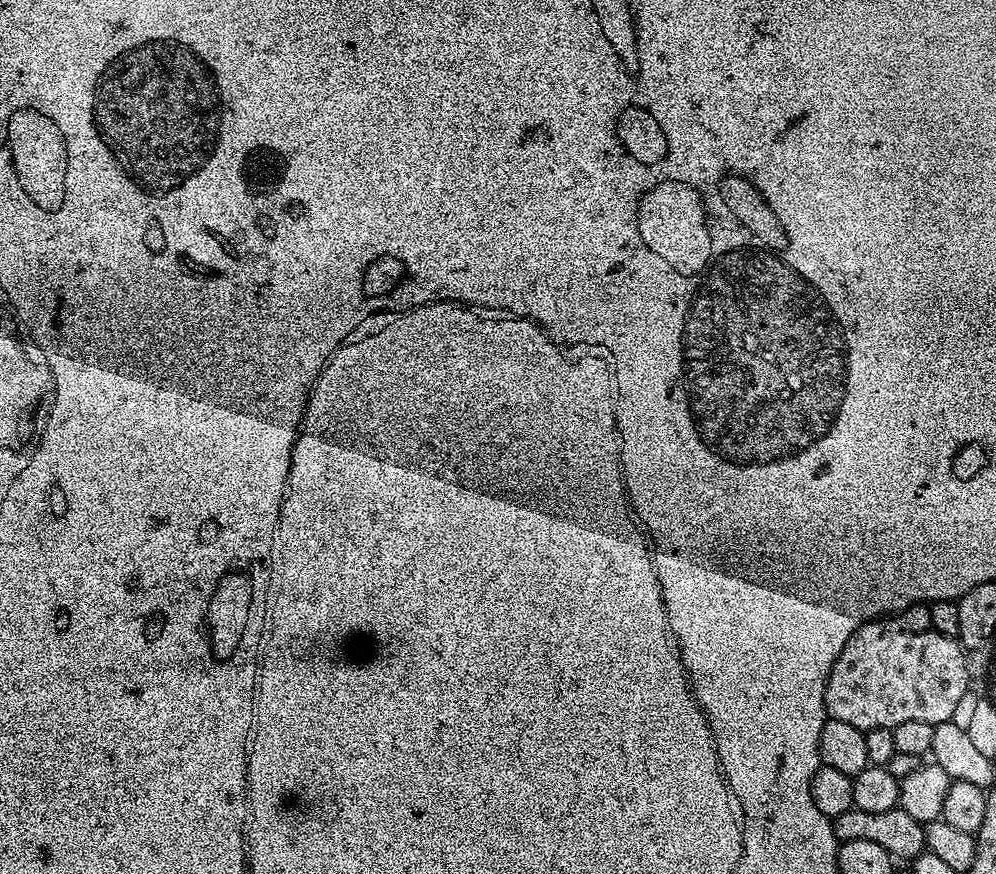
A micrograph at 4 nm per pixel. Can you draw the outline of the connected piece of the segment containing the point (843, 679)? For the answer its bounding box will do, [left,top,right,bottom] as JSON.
[824,604,970,733]

